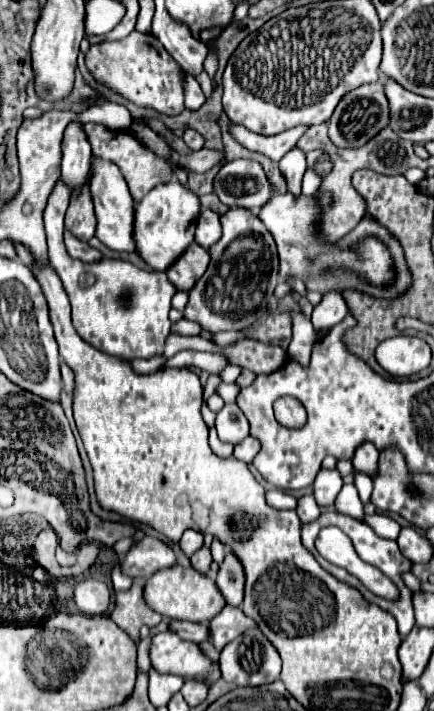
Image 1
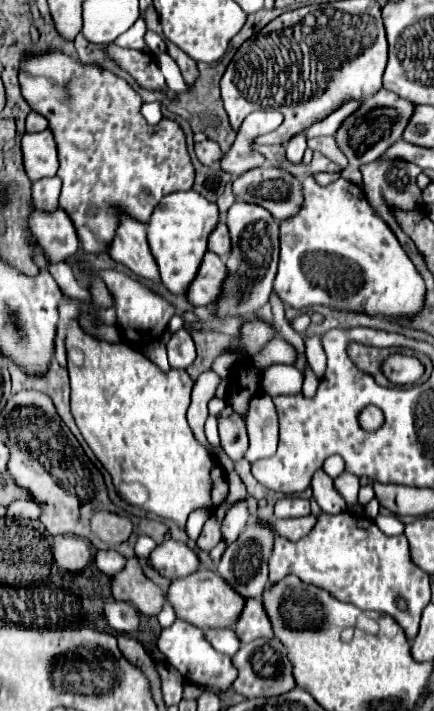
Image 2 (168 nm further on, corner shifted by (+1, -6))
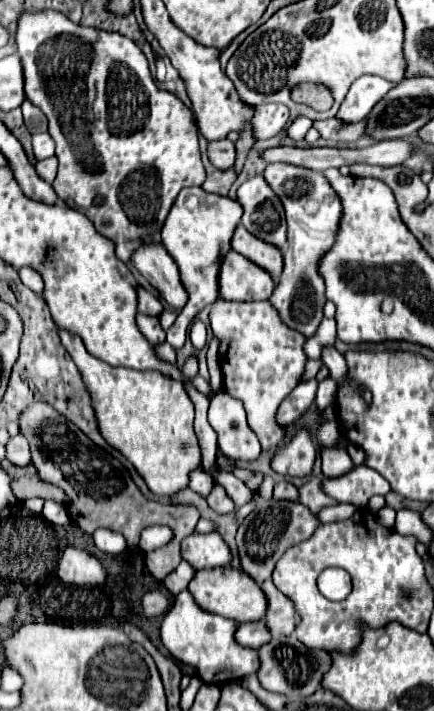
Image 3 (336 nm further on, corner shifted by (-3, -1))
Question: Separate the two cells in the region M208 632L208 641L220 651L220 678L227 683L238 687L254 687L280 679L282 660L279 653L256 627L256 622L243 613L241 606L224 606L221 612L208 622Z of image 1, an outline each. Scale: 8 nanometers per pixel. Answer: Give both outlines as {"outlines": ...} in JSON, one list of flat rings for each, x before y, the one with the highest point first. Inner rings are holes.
{"outlines":[[[226,605,208,622,209,639,217,651,238,638,249,627,256,627,256,622,248,618,242,611,242,607]],[[249,627,242,635,228,642,223,650,220,650,218,666,220,678,227,683,238,687,254,687,280,679,282,660,272,643,259,631,258,627]]]}

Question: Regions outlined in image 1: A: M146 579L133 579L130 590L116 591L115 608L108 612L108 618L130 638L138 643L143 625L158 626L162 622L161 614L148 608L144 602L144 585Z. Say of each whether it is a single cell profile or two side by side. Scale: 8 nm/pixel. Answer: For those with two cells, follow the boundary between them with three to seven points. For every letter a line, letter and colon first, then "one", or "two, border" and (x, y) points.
A: one

